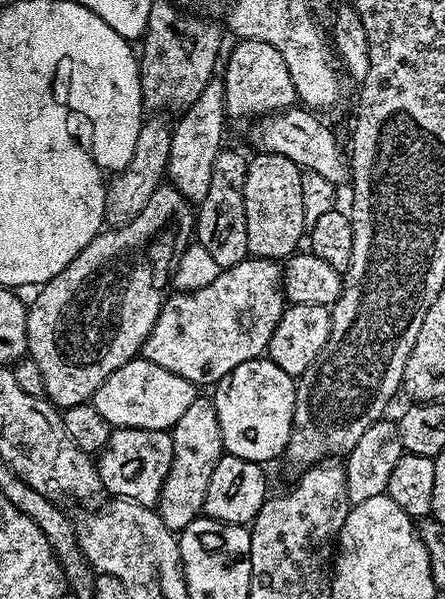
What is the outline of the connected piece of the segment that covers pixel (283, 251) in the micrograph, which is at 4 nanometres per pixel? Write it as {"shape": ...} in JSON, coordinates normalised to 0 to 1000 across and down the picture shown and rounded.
{"shape":[[[580,254],[557,267],[557,290],[548,304],[548,364],[557,377],[557,422],[584,434],[640,436],[672,419],[690,386],[683,324],[679,322],[681,282],[647,264],[609,254]]]}

